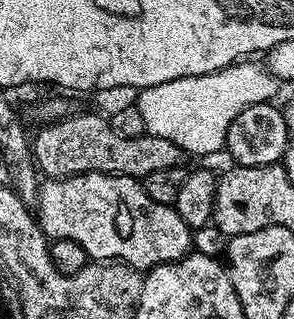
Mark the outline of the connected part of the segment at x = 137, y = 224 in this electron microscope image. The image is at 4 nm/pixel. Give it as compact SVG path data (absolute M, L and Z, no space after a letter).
M84 172L81 176L65 176L62 180L45 179L34 212L49 241L70 238L70 242L78 242L96 262L119 262L137 270L147 270L181 260L193 247L193 229L178 218L175 207L154 202L154 198L146 194L143 183L134 176Z

